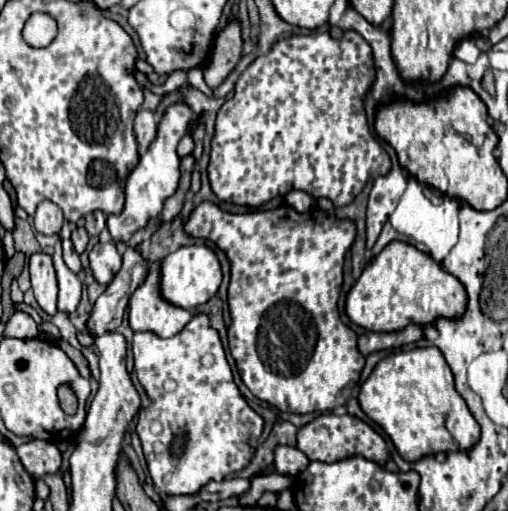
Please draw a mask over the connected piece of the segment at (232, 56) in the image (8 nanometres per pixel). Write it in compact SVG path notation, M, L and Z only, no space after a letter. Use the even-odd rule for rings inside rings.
M230 21L224 31L216 37L210 61L204 69L204 81L210 89L216 89L224 83L230 71L242 57L242 39L240 39L240 23Z

